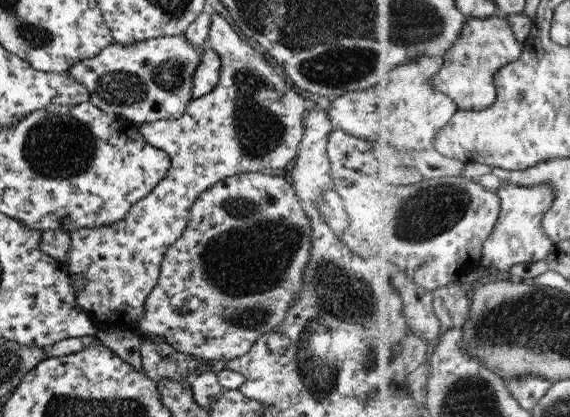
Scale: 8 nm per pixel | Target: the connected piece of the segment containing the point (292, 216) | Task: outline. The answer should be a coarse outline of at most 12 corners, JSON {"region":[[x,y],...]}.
{"region":[[281,173],[201,192],[137,330],[232,360],[302,290]]}

